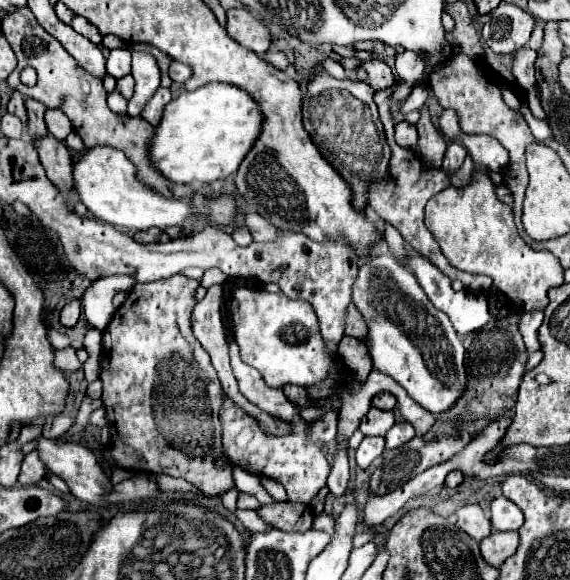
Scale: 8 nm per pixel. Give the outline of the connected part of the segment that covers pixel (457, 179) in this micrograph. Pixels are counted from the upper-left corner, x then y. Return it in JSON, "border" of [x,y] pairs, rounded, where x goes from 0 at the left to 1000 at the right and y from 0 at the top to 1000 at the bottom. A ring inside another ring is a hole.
{"border":[[[819,267],[816,281],[812,281],[802,295],[784,298],[784,302],[788,302],[788,312],[791,312],[791,319],[795,319],[795,322],[812,322],[812,319],[819,319],[819,316],[823,316],[823,305],[826,305],[826,298],[830,298],[830,295],[833,295],[830,274]]]}

